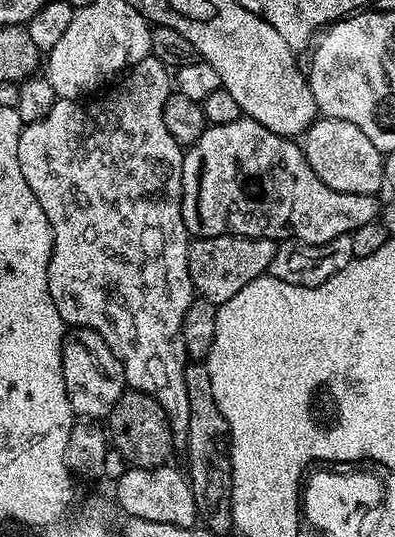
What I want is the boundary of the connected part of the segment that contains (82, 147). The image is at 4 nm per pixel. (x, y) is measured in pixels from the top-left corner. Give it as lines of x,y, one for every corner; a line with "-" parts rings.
149,55
138,61
136,65
130,66
129,72
119,83
116,89
108,88
106,92
99,95
104,95
104,97
96,96
86,103
82,100
56,99
49,115
45,115
45,119
37,119
33,123
24,125
17,139
17,163
21,163
21,175
25,175
25,183
29,183
33,195
37,195
37,203
41,203
41,211
45,211
55,236
53,251
49,259
49,295
53,295
53,303
61,315
64,326
97,331
97,335
101,335
101,339
109,343
113,355
121,359
125,367
125,379
128,386
134,392
149,395
157,399
157,403
161,403
169,419
172,437
176,442
183,443
186,442
189,431
189,395
185,391
185,371
189,358
181,339
181,323
185,319
185,311
189,311
191,302
195,300
197,294
193,287
193,279
189,275
189,259
187,258
189,234
181,211
183,198
181,175
185,149
177,143
177,139
173,139
173,135
169,135
169,127
165,127
163,114
165,103
171,98
173,92
173,77
168,66

